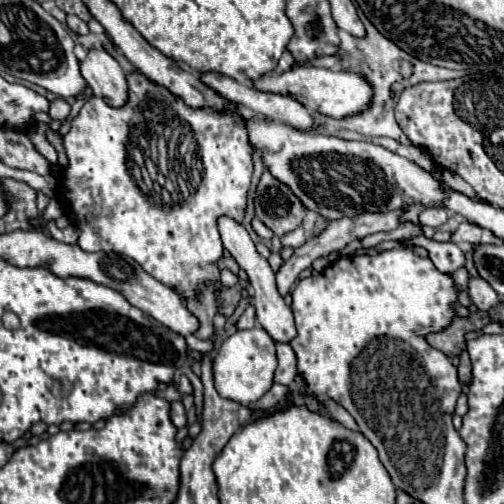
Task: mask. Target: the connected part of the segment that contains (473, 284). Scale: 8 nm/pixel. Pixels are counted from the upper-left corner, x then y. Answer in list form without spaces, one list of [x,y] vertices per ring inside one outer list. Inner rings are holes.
[[[471,278],[469,290],[471,290],[471,300],[479,310],[491,310],[493,306],[497,306],[497,302],[501,302],[499,294],[483,278]]]

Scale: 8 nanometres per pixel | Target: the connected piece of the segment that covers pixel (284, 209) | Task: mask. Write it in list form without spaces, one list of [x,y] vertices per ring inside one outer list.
[[[265,170],[257,186],[255,212],[257,218],[273,230],[275,236],[283,236],[303,222],[307,208],[289,190],[289,186],[285,186],[269,170]]]

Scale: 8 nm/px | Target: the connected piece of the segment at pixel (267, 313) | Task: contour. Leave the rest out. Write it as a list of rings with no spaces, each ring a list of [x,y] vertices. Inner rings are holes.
[[[221,218],[219,222],[219,230],[221,230],[221,240],[223,240],[223,246],[225,250],[231,252],[231,256],[237,260],[239,268],[243,268],[249,276],[249,282],[253,286],[253,300],[255,300],[255,310],[257,310],[257,320],[259,324],[269,332],[269,336],[275,340],[275,342],[281,342],[281,344],[287,344],[295,338],[297,330],[295,330],[295,324],[293,324],[293,314],[291,314],[291,308],[283,302],[281,294],[277,292],[277,284],[275,284],[275,272],[271,270],[269,262],[255,250],[255,244],[253,240],[249,238],[247,230],[239,224],[239,222],[233,222],[231,218]]]

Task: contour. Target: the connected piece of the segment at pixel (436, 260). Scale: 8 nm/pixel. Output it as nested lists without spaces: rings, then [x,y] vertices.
[[[417,236],[413,240],[405,240],[407,244],[413,244],[413,246],[423,246],[427,252],[429,252],[429,258],[433,260],[433,264],[439,268],[439,270],[445,270],[445,274],[451,274],[459,268],[465,266],[465,252],[453,244],[453,242],[435,242],[427,236]]]

